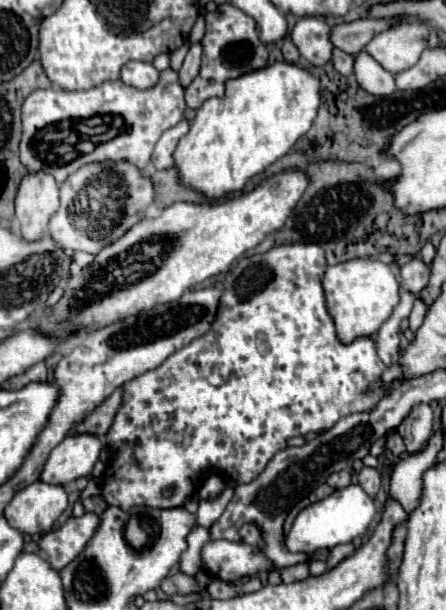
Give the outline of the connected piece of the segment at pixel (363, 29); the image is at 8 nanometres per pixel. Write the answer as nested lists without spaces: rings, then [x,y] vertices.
[[[362,18],[362,20],[354,20],[348,24],[336,24],[330,30],[330,42],[356,56],[356,52],[364,50],[364,46],[368,44],[368,40],[372,40],[374,34],[390,28],[392,24],[396,24],[400,20],[372,20],[372,18]]]

